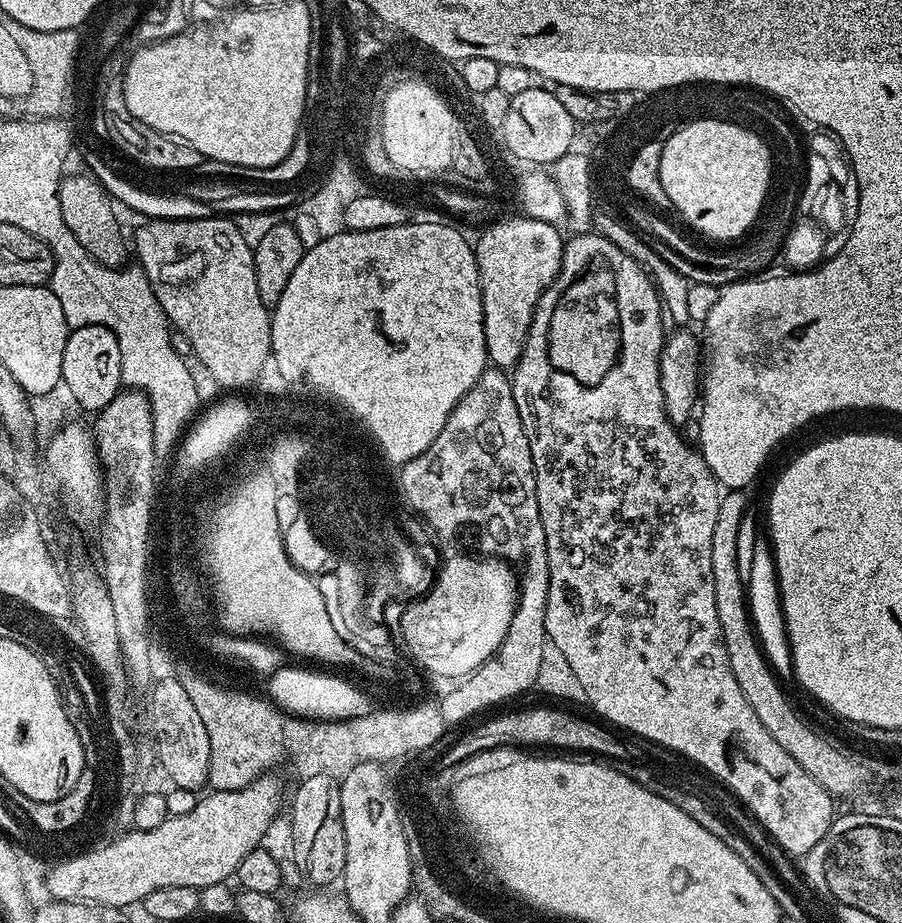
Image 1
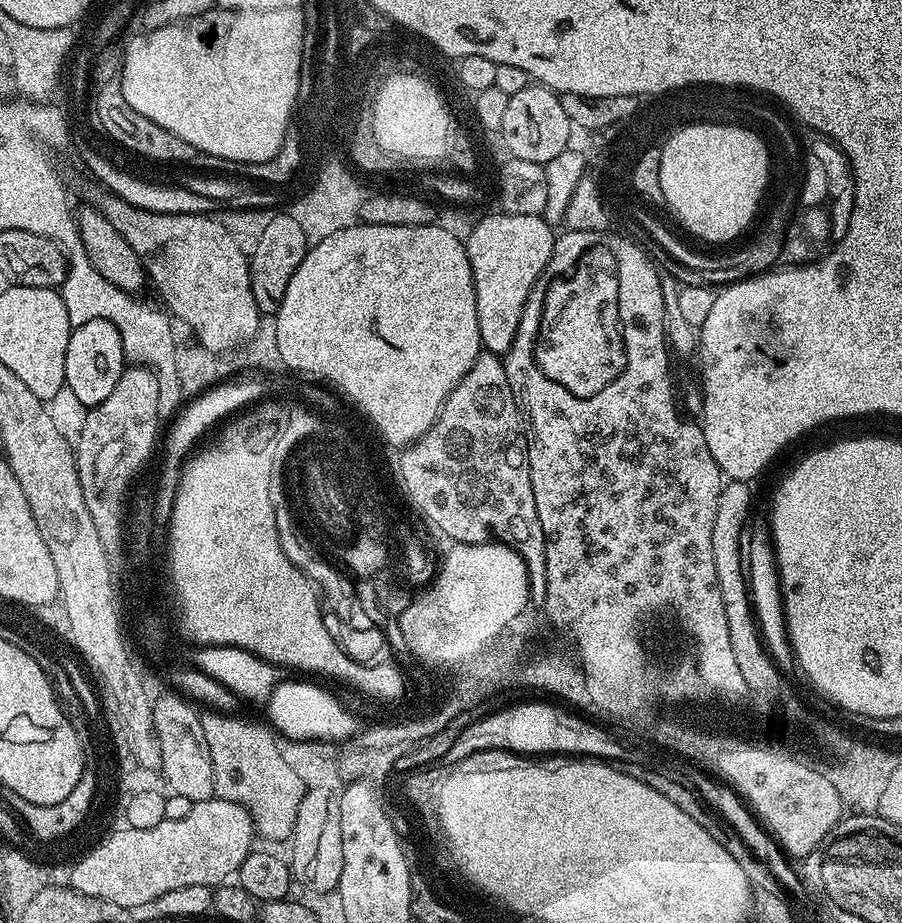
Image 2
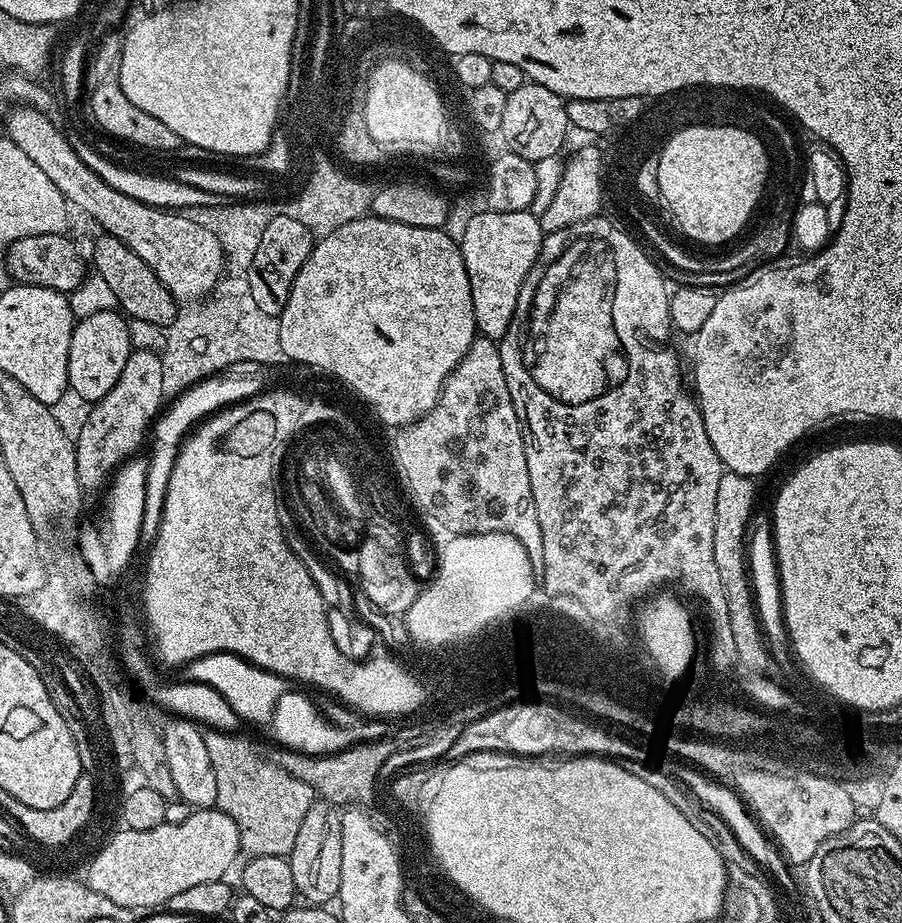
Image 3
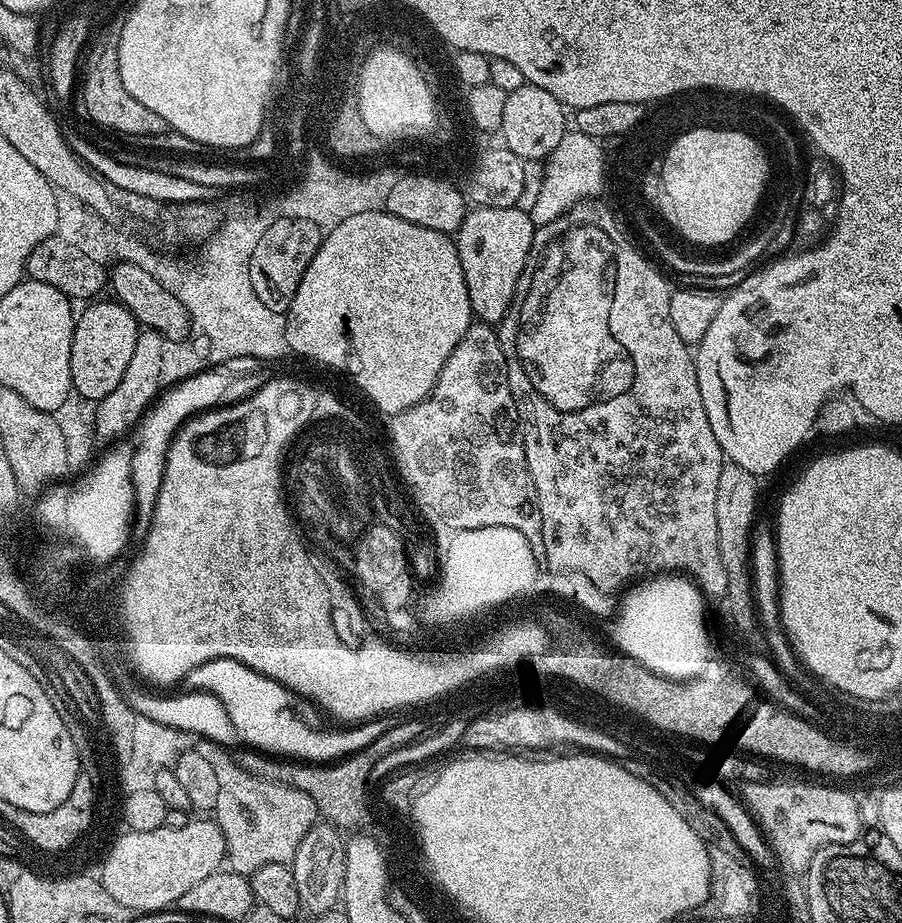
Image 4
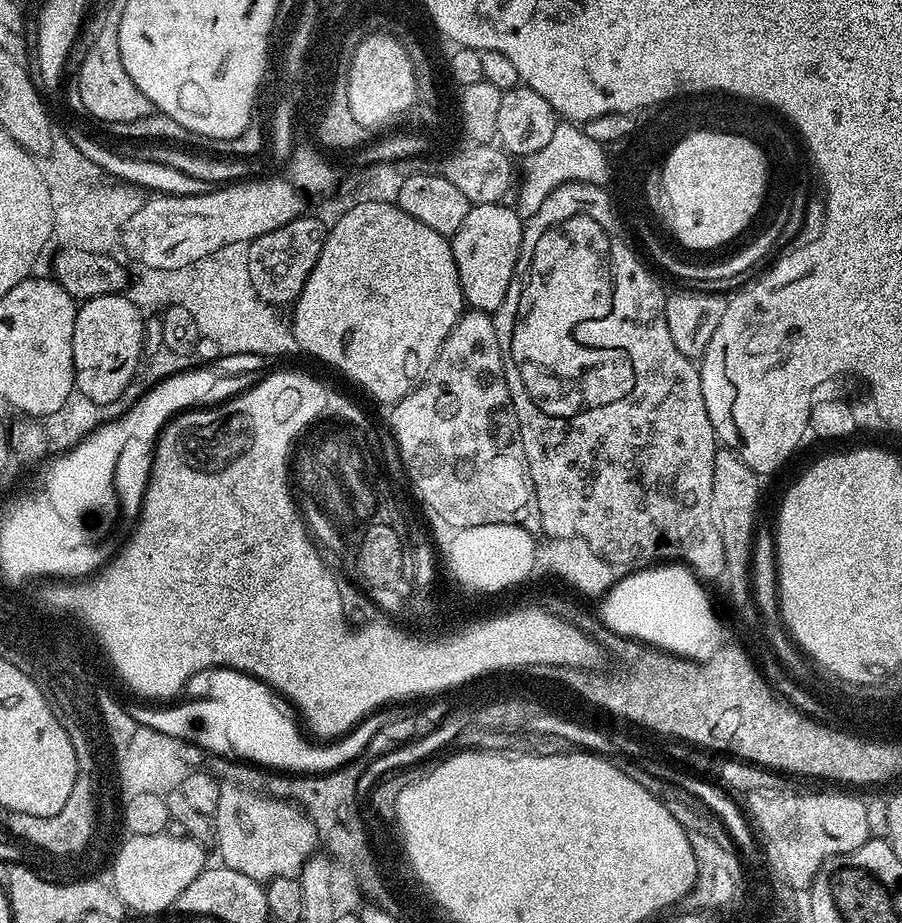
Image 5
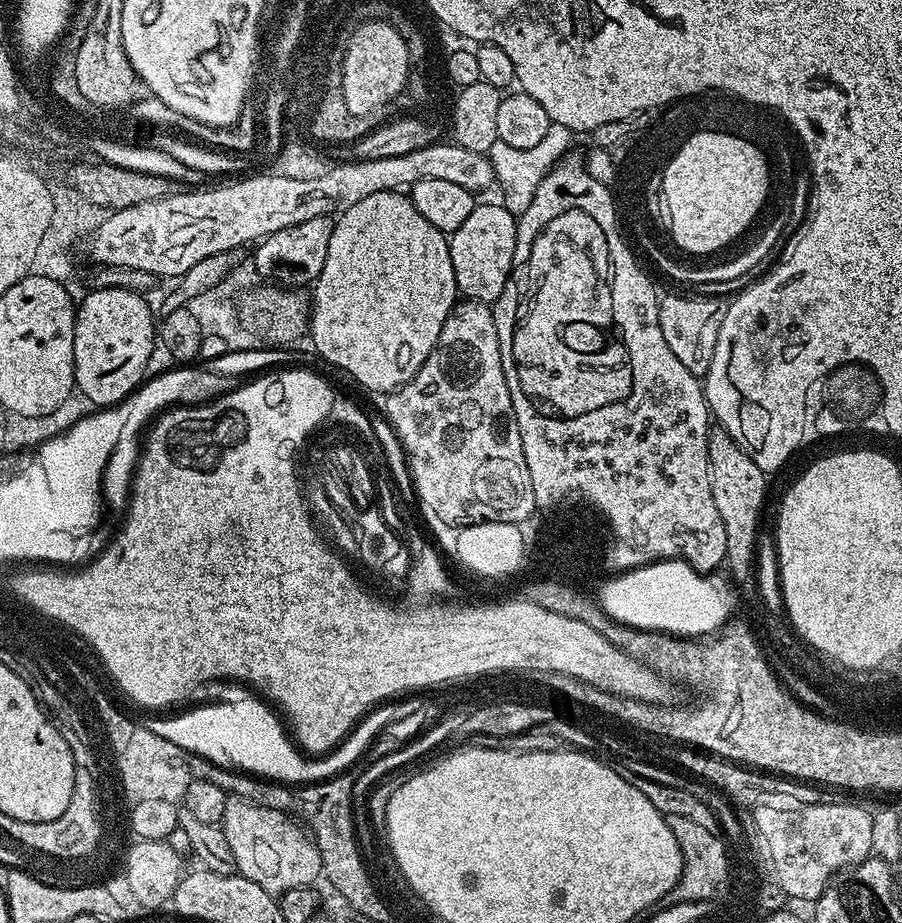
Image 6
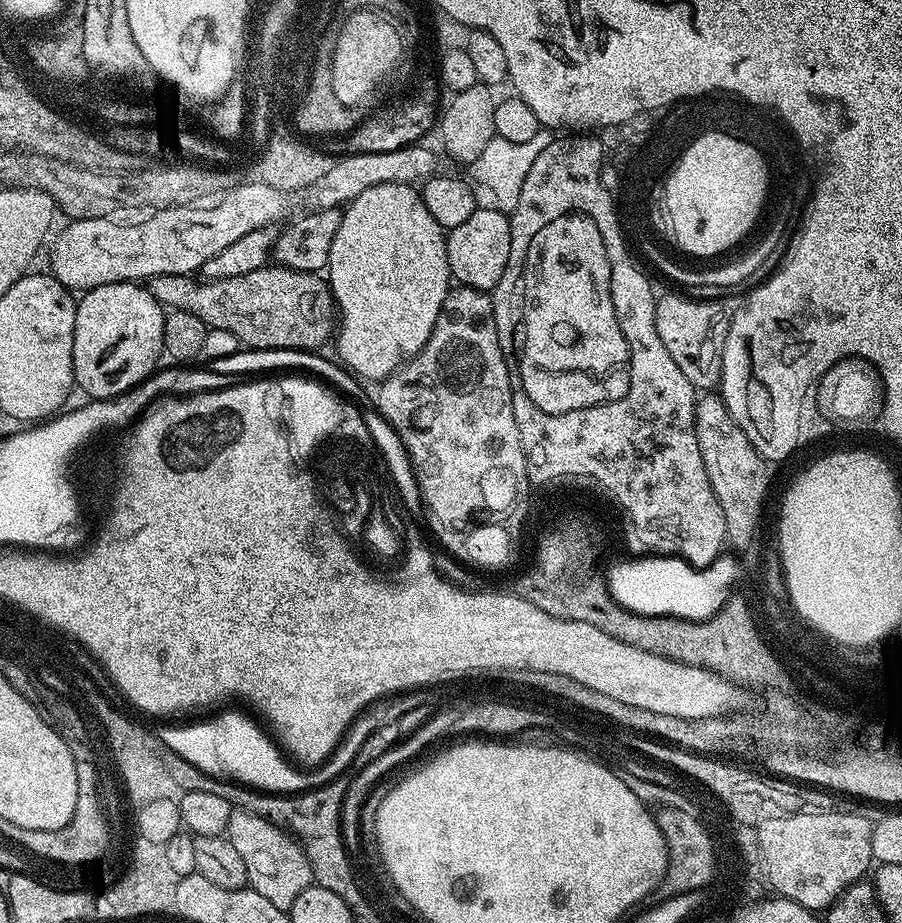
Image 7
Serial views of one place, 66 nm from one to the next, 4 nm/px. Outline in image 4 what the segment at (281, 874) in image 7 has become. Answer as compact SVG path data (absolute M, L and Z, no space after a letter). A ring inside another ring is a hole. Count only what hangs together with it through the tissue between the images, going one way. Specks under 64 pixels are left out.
M208 742L204 746L202 753L218 776L219 793L214 819L224 835L227 867L234 872L250 874L260 866L270 866L270 862L291 865L302 838L305 838L307 832L317 823L318 813L314 798L310 798L310 794L302 790L294 790L290 786L267 780L266 777L259 776L255 772L249 772L239 759L235 760L228 753L231 751L225 750L219 743Z

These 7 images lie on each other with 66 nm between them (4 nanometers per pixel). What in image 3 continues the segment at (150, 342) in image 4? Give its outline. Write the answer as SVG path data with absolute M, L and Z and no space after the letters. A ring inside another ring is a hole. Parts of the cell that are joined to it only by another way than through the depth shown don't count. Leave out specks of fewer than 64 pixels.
M150 348L133 349L126 365L122 368L118 382L111 388L109 394L102 399L95 401L89 410L85 424L82 426L75 443L75 465L78 466L78 482L81 493L88 499L99 494L105 489L110 475L127 458L135 455L140 444L147 439L149 430L153 427L163 409L166 397L162 392L162 357L155 350Z

